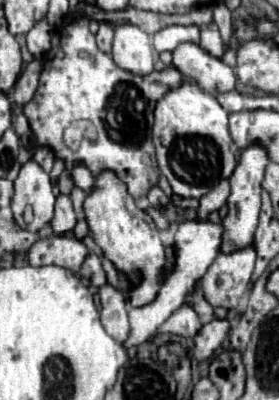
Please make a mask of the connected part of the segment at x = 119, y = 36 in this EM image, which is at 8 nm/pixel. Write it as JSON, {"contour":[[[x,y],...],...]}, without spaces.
{"contour":[[[120,24],[114,28],[114,62],[132,74],[150,74],[154,70],[152,36],[134,24]]]}

